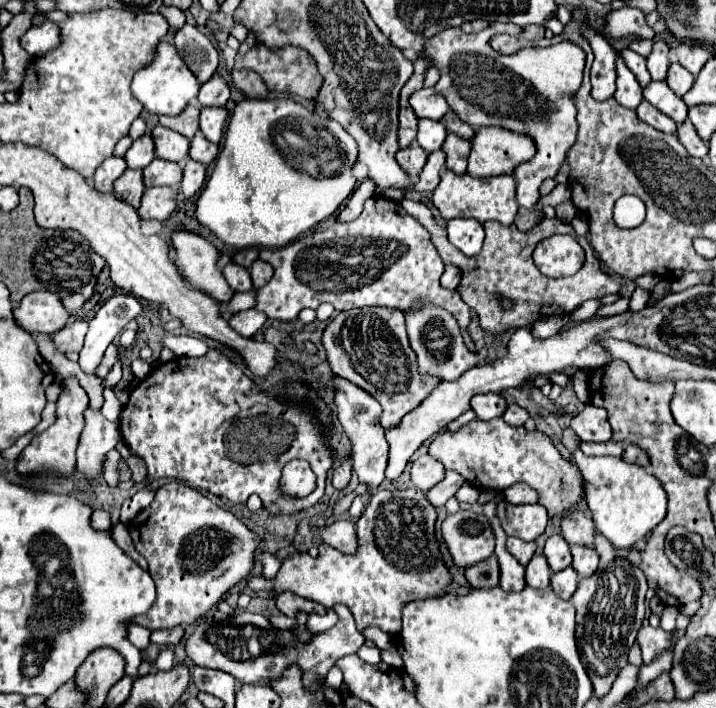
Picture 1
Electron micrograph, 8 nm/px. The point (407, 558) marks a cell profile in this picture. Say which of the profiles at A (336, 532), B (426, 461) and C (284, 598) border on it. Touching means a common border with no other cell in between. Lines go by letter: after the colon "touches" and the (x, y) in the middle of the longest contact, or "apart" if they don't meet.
A: touches (340, 550)
B: touches (419, 488)
C: touches (298, 595)

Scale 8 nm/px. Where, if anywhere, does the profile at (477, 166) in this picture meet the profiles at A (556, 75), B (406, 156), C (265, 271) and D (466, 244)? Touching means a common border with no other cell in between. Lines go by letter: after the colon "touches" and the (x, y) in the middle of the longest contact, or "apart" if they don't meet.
A: touches (518, 131)
B: apart
C: apart
D: apart

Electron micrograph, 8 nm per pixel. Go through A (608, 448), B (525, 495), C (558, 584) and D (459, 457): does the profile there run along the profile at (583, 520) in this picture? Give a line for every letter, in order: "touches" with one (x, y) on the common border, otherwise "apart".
A: apart
B: apart
C: apart
D: touches (567, 511)

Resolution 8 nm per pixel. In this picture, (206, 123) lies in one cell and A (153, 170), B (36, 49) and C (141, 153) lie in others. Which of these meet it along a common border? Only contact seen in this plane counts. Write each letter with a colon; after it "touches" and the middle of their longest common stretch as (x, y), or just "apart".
A: apart
B: apart
C: apart

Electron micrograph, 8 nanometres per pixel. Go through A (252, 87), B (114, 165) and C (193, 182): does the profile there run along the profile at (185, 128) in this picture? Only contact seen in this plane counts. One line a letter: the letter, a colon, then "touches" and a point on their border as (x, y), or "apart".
A: apart
B: apart
C: apart

